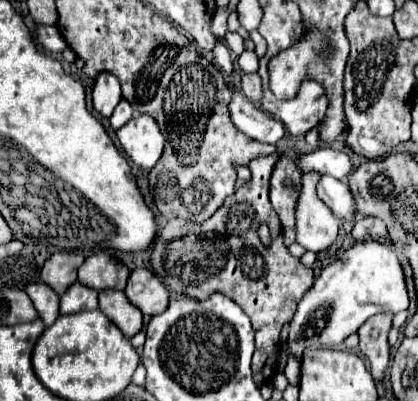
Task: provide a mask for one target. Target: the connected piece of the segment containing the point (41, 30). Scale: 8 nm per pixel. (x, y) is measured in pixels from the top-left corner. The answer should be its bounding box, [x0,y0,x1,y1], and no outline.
[37,25,67,55]

